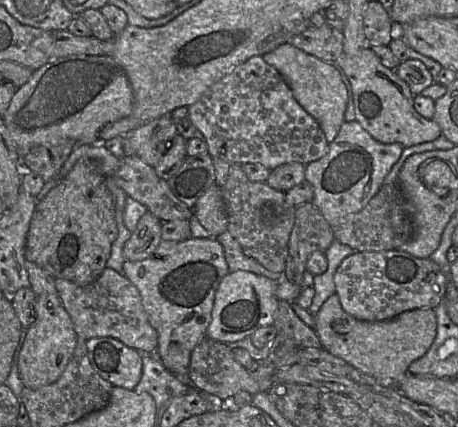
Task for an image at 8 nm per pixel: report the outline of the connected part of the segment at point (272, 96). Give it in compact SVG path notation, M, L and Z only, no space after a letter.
M253 56L236 67L230 74L212 85L197 102L188 107L189 117L195 127L203 134L203 139L208 145L208 154L212 157L225 159L231 164L259 163L272 170L288 163L301 163L307 165L327 155L329 142L317 121L307 113L295 100L292 91L281 74L271 65L265 62L261 56Z

